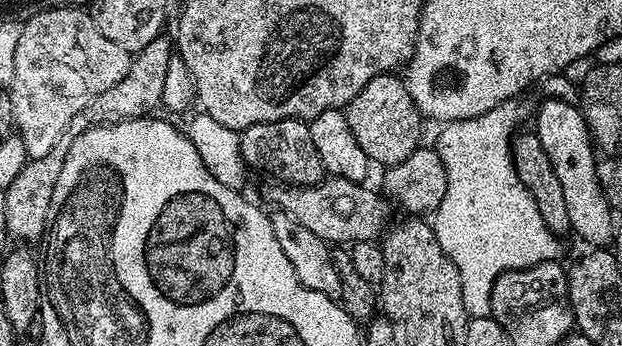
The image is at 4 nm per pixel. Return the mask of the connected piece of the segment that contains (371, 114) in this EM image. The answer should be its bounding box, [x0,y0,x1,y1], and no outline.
[344,73,422,168]

